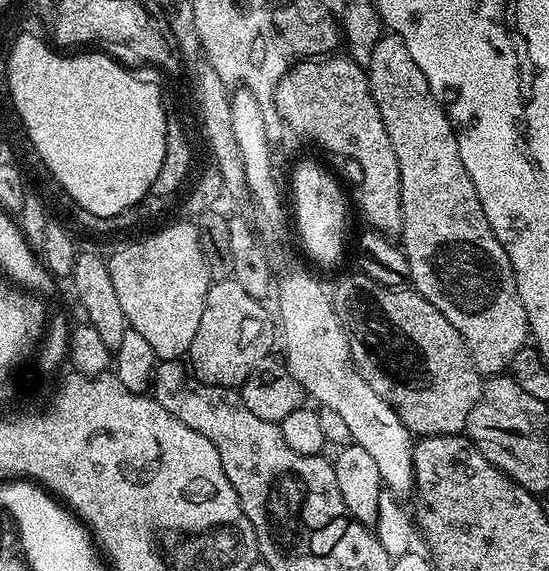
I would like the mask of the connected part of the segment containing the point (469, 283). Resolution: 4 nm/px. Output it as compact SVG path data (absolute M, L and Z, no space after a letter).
M382 33L371 52L367 73L371 96L379 108L379 116L383 116L383 128L387 128L387 140L391 140L395 160L399 160L403 208L399 242L411 268L409 281L412 289L451 320L459 336L463 336L471 360L482 376L500 375L512 367L515 356L530 341L529 321L511 260L503 244L499 244L491 224L487 224L483 204L479 204L479 192L475 192L475 184L471 184L471 176L467 176L467 168L463 168L457 131L449 123L439 100L435 100L427 76L419 72L419 64L415 64L411 52L407 52L407 44L403 44L398 34Z

